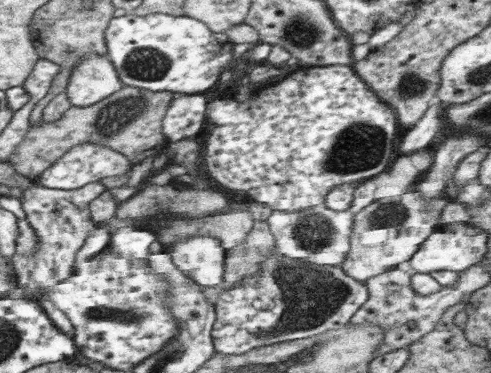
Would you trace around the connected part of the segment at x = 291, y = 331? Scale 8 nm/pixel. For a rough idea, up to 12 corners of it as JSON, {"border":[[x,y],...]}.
{"border":[[272,255],[214,301],[214,353],[344,327],[366,303],[340,265]]}

